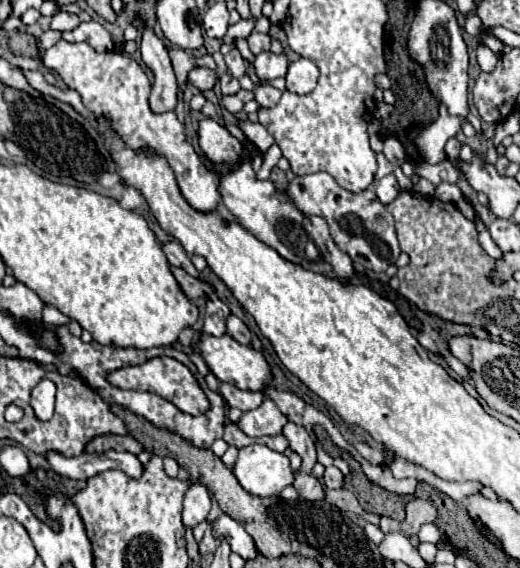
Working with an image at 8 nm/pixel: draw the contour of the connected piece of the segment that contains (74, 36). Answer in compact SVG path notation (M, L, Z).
M94 20L82 22L78 28L64 32L62 38L68 42L88 42L94 50L100 50L100 52L112 52L114 50L114 42L112 42L110 32Z

